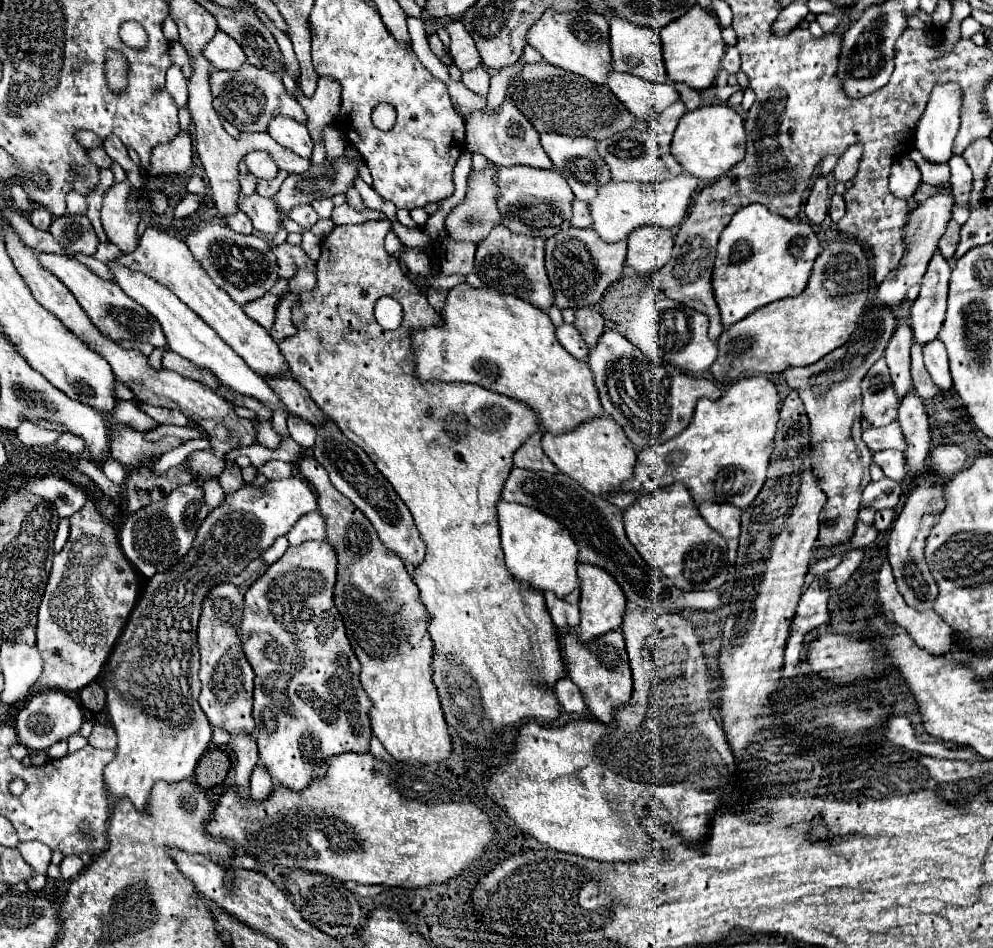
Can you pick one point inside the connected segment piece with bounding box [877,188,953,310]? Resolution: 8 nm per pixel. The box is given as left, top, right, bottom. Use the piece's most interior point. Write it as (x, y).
(926, 224)

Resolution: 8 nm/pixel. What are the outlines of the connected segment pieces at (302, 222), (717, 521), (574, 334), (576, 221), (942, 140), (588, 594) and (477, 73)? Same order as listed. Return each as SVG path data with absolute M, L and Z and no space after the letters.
M301 206L301 208L293 208L291 212L283 212L283 210L279 210L280 213L285 216L289 216L289 218L293 218L299 226L303 226L303 228L311 228L317 220L319 220L319 216L317 216L317 212L311 208L311 206Z
M703 502L699 504L699 512L705 518L705 522L723 534L725 538L737 538L739 536L739 518L741 508L731 504L717 504L717 502Z
M571 324L559 326L559 328L557 328L557 338L559 338L561 346L563 346L571 356L575 356L577 360L583 360L583 362L587 360L589 348L587 348L587 344L583 342L583 338L579 336L579 332L577 332L575 326L571 326Z
M575 200L573 202L573 218L571 218L573 228L587 228L591 226L591 216L587 212L587 202Z
M943 84L937 86L931 94L931 100L917 124L915 132L915 148L919 154L933 162L933 164L945 164L953 154L953 140L959 130L959 108L961 108L961 88L959 84Z
M579 564L577 566L577 576L579 576L579 588L581 588L581 602L579 602L579 610L581 610L581 632L579 632L579 640L581 642L589 642L601 634L607 634L611 630L619 630L621 628L621 620L623 620L623 612L625 612L625 596L619 588L619 584L613 580L613 576L609 576L607 572L603 572L601 568L595 568L593 564Z
M477 66L475 70L469 70L469 72L463 72L461 74L461 82L471 90L471 92L477 92L477 94L487 94L489 90L489 74L485 72L483 66Z

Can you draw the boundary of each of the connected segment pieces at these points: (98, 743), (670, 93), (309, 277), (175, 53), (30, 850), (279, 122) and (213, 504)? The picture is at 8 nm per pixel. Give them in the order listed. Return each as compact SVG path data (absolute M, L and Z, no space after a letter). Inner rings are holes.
M95 724L93 732L87 740L95 748L103 748L103 750L115 750L117 748L117 736L115 736L115 730L111 726Z
M609 72L607 86L637 120L655 120L669 104L679 100L673 84L655 84L631 74Z
M297 270L295 276L289 278L289 290L291 290L293 294L299 294L299 292L303 292L303 290L307 290L307 288L309 288L309 290L315 288L315 282L317 282L315 272L311 272L311 270Z
M179 42L171 44L171 48L169 48L169 58L171 58L171 62L173 62L173 64L177 64L177 66L189 64L189 56L187 56L187 52L181 48L181 44L179 44Z
M23 842L19 846L19 852L25 858L25 862L29 866L33 866L35 872L39 872L39 874L47 872L47 868L51 864L51 850L49 850L49 846L45 846L41 842Z
M275 116L275 120L271 120L267 132L277 144L293 150L295 154L299 154L303 158L311 158L313 140L303 124L291 120L289 116Z
M211 478L203 484L203 492L205 492L205 500L207 500L207 506L209 506L209 512L219 508L219 504L225 500L225 494L217 482L217 478Z

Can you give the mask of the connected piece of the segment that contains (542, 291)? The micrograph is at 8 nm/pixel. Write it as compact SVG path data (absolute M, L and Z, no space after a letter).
M495 226L491 234L477 246L475 256L475 274L491 288L519 296L539 310L549 310L555 302L553 288L549 284L547 272L545 272L545 242L541 238L523 236L507 230L505 226Z

